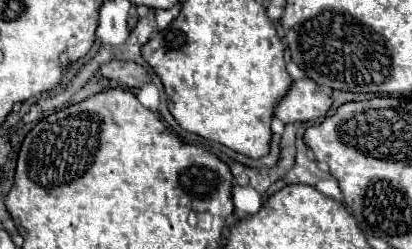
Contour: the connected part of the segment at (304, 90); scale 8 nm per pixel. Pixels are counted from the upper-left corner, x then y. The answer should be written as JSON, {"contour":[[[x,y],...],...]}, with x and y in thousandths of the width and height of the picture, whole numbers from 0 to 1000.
{"contour":[[[757,317],[714,325],[709,357],[675,406],[665,462],[689,494],[743,494],[786,470],[806,430],[806,390]]]}

